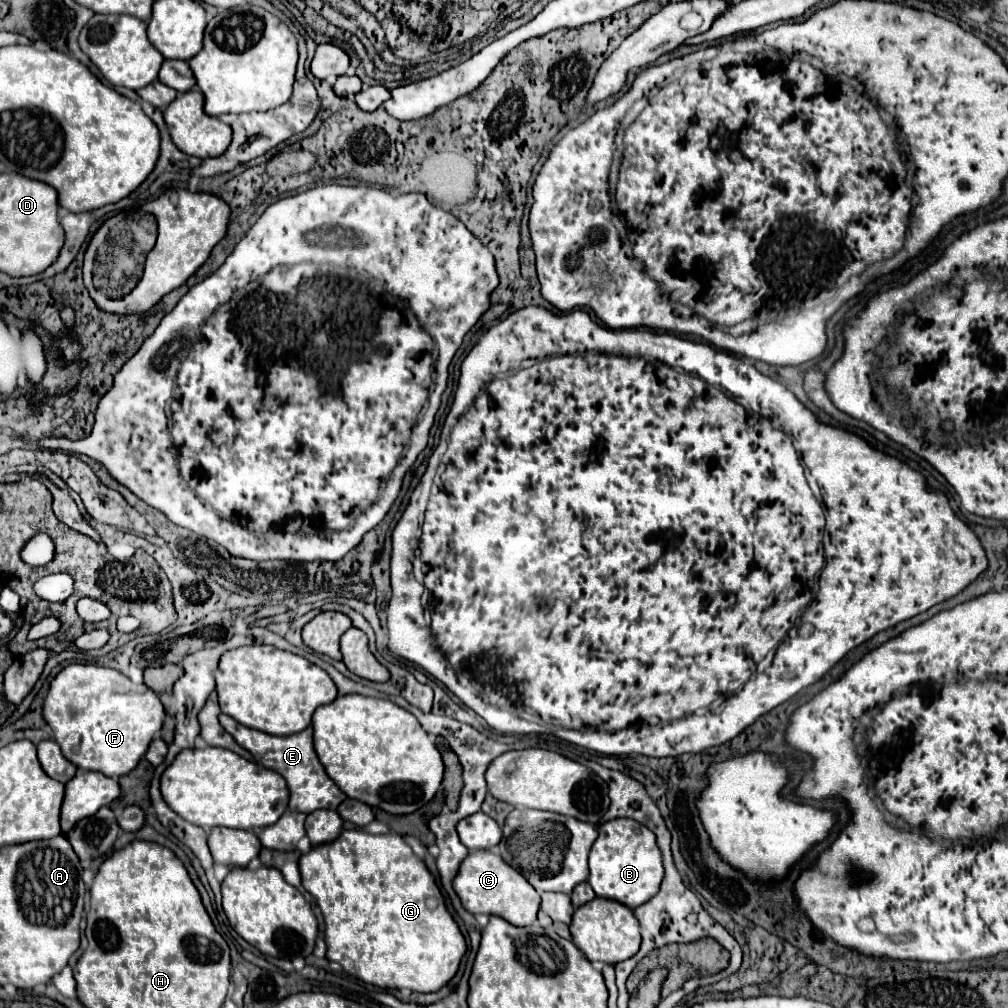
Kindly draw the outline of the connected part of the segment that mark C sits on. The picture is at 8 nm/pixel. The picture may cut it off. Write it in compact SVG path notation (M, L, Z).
M490 850L470 852L464 864L460 864L460 872L452 886L470 914L496 914L514 926L530 926L536 920L540 906L538 892L528 884L528 880L524 880L524 876L520 876L520 872L504 864L504 860Z

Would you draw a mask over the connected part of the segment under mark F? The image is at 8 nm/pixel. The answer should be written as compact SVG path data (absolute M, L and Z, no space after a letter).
M73 663L58 672L56 678L50 682L48 694L44 696L42 704L42 718L52 728L54 742L62 748L66 760L76 764L80 770L94 770L110 778L120 778L138 764L150 740L162 728L164 706L148 686L132 684L118 670L110 670L94 663Z

